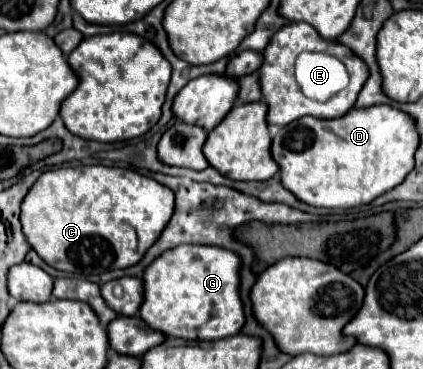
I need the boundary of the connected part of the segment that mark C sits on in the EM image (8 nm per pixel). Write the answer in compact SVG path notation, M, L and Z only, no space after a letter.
M85 165L45 171L21 205L23 233L43 261L59 271L99 275L143 259L175 209L175 193L131 169Z

